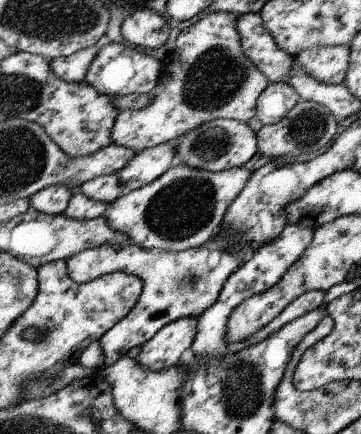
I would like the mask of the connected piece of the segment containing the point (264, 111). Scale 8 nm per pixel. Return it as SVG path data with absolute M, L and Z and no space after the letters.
M270 83L259 99L255 116L263 125L276 124L299 103L299 100L299 93L292 85Z

